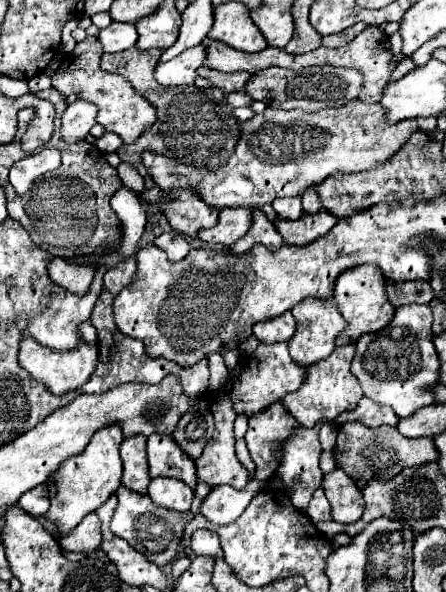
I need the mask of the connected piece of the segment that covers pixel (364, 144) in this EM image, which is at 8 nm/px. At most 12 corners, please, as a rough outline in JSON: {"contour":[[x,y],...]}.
{"contour":[[352,100],[266,108],[222,170],[156,154],[160,190],[262,208],[376,168],[416,130]]}

